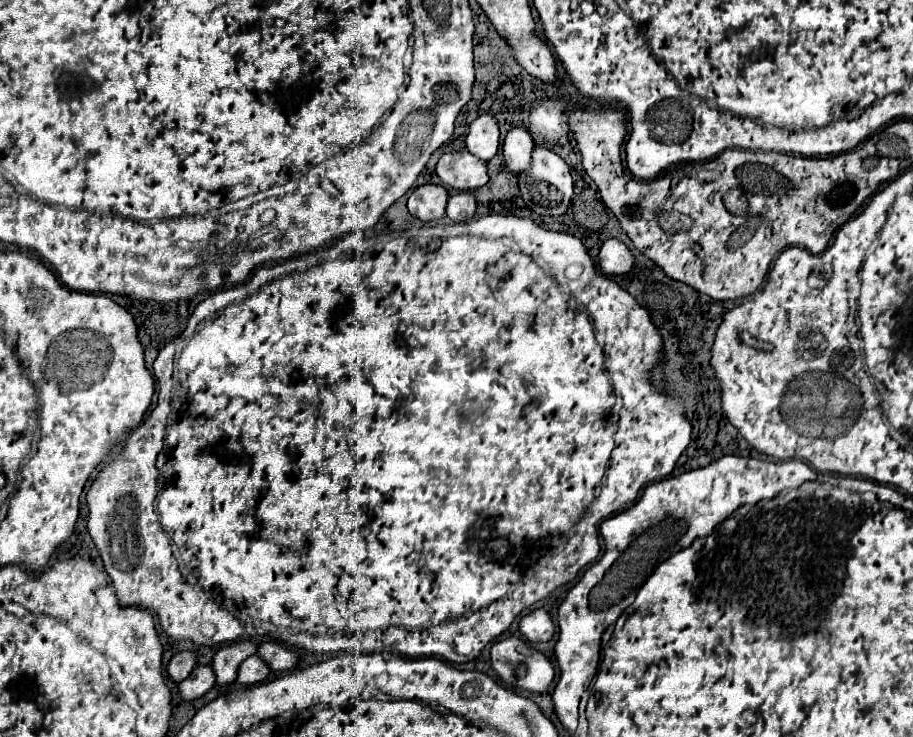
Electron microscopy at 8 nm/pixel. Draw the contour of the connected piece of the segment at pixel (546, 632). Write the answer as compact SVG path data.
M533 610L521 618L519 630L531 642L549 642L555 634L555 624L545 610Z

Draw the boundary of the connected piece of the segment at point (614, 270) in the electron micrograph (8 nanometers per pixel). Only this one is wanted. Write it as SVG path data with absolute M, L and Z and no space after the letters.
M611 238L607 240L603 246L601 246L601 252L599 252L599 266L605 274L609 276L615 276L615 274L627 274L633 270L635 266L635 258L631 256L629 248L617 240L617 238Z

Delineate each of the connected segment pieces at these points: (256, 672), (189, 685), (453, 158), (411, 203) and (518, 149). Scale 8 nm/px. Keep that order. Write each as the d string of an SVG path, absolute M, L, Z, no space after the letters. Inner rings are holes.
M249 656L249 658L239 666L237 684L241 684L241 686L259 684L259 682L263 682L269 674L271 674L269 666L267 666L259 656Z
M197 666L189 678L179 682L177 694L181 700L197 700L205 696L213 688L213 684L215 684L215 674L211 666Z
M467 150L443 154L437 162L437 176L455 190L475 190L489 182L487 164Z
M437 184L417 186L407 200L409 212L423 222L439 220L445 214L445 206L447 206L447 190Z
M511 128L507 132L503 154L505 154L505 162L511 172L519 174L529 168L531 150L533 150L533 140L525 128Z

